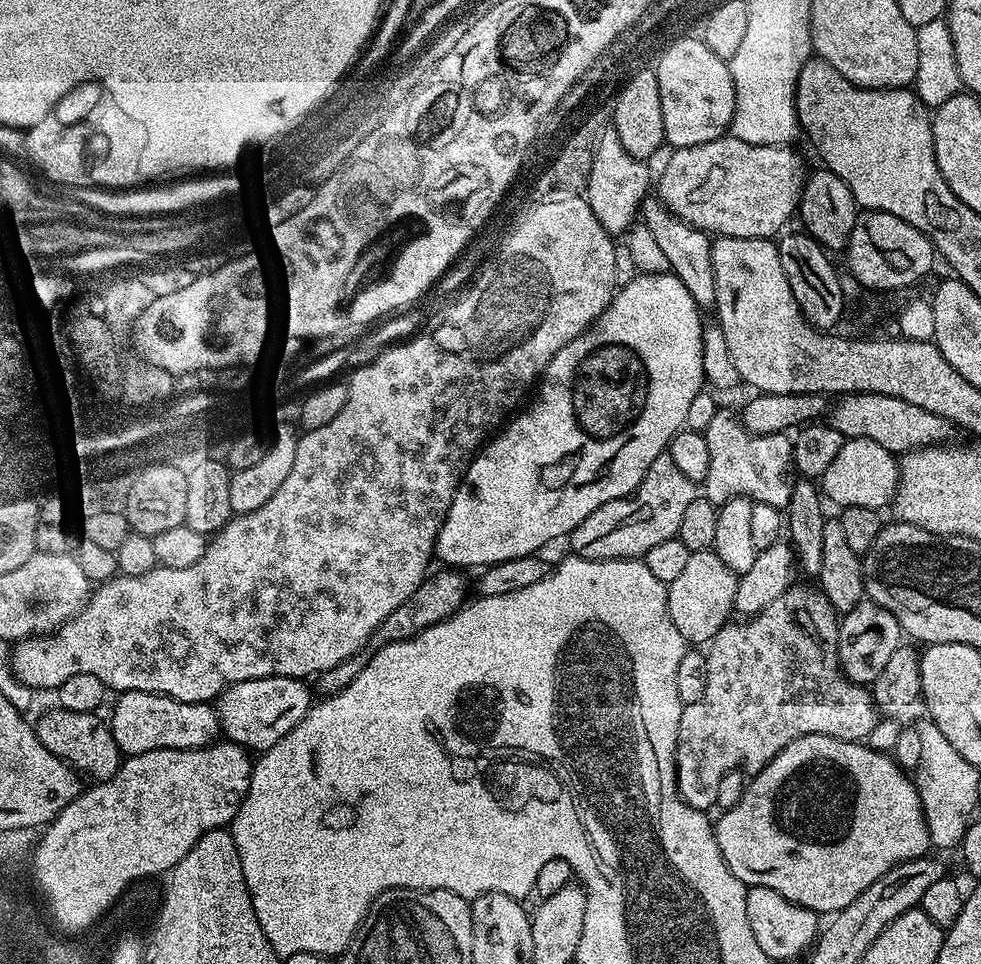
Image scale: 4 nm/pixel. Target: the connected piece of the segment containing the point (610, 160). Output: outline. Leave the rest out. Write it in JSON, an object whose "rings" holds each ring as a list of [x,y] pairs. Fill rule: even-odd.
{"rings":[[[615,131],[599,133],[592,152],[586,199],[590,210],[594,210],[598,222],[609,234],[627,233],[637,219],[648,192],[648,168],[644,164],[647,163],[643,159],[631,156],[624,149]]]}

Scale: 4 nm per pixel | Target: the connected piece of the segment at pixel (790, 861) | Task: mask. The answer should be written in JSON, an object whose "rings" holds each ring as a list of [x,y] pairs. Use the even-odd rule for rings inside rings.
{"rings":[[[818,734],[794,738],[794,742],[785,746],[762,771],[755,773],[749,779],[748,789],[744,791],[738,806],[723,809],[719,815],[720,821],[717,819],[714,824],[716,841],[722,850],[722,858],[726,862],[726,866],[730,866],[730,870],[735,876],[746,886],[753,888],[766,886],[770,890],[778,890],[778,894],[782,894],[782,898],[803,908],[814,910],[818,914],[840,912],[846,906],[850,906],[850,902],[854,902],[854,898],[858,898],[858,894],[862,894],[862,890],[866,890],[866,886],[878,882],[878,878],[882,878],[882,874],[886,874],[891,868],[902,862],[925,855],[930,848],[927,820],[924,817],[923,804],[920,801],[919,790],[913,777],[901,768],[889,753],[874,750],[868,747],[867,743],[839,740]]]}

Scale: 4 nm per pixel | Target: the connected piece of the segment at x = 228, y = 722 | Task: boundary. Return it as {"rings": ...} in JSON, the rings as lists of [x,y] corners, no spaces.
{"rings":[[[295,676],[250,678],[246,682],[229,684],[228,689],[221,692],[214,701],[216,717],[220,720],[223,735],[231,743],[239,744],[241,748],[247,748],[256,754],[266,751],[270,746],[274,746],[274,742],[286,738],[286,734],[290,734],[290,730],[294,730],[294,726],[298,726],[298,722],[302,722],[302,718],[314,703],[313,689],[309,685],[308,689],[304,684],[307,683]]]}

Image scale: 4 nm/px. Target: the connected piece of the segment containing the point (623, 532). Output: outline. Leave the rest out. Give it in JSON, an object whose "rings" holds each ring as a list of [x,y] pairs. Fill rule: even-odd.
{"rings":[[[667,454],[654,458],[650,470],[642,478],[636,491],[630,496],[624,496],[614,502],[606,502],[606,506],[598,506],[590,518],[582,518],[575,530],[568,533],[566,543],[575,555],[587,560],[634,560],[642,558],[658,542],[666,542],[676,536],[678,526],[682,526],[682,518],[686,518],[686,510],[690,510],[690,502],[698,498],[697,481],[686,478],[678,466],[674,466],[674,458]]]}

